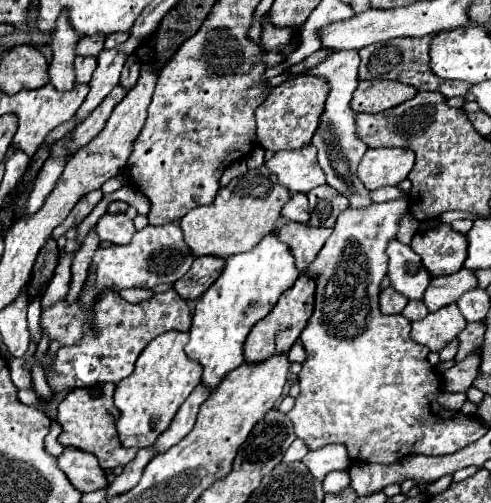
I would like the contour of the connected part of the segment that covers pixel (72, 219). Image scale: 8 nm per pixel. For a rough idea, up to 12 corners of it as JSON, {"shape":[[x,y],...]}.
{"shape":[[100,190],[88,192],[72,208],[60,226],[54,228],[52,236],[66,234],[68,228],[92,212],[100,202]]}

